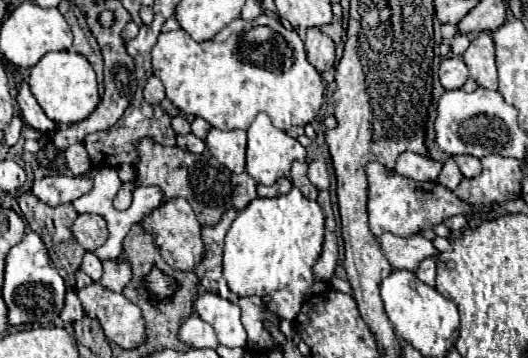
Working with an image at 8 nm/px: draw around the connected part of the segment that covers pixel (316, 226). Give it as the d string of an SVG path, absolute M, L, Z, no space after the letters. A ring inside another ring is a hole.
M293 187L287 195L263 199L253 199L243 211L239 211L237 219L233 221L231 229L225 237L225 257L223 257L223 277L229 285L229 289L241 297L269 297L269 309L277 313L281 319L293 321L303 305L305 293L315 281L313 265L319 259L321 245L323 245L323 213L317 201L311 201L303 197L303 193Z

